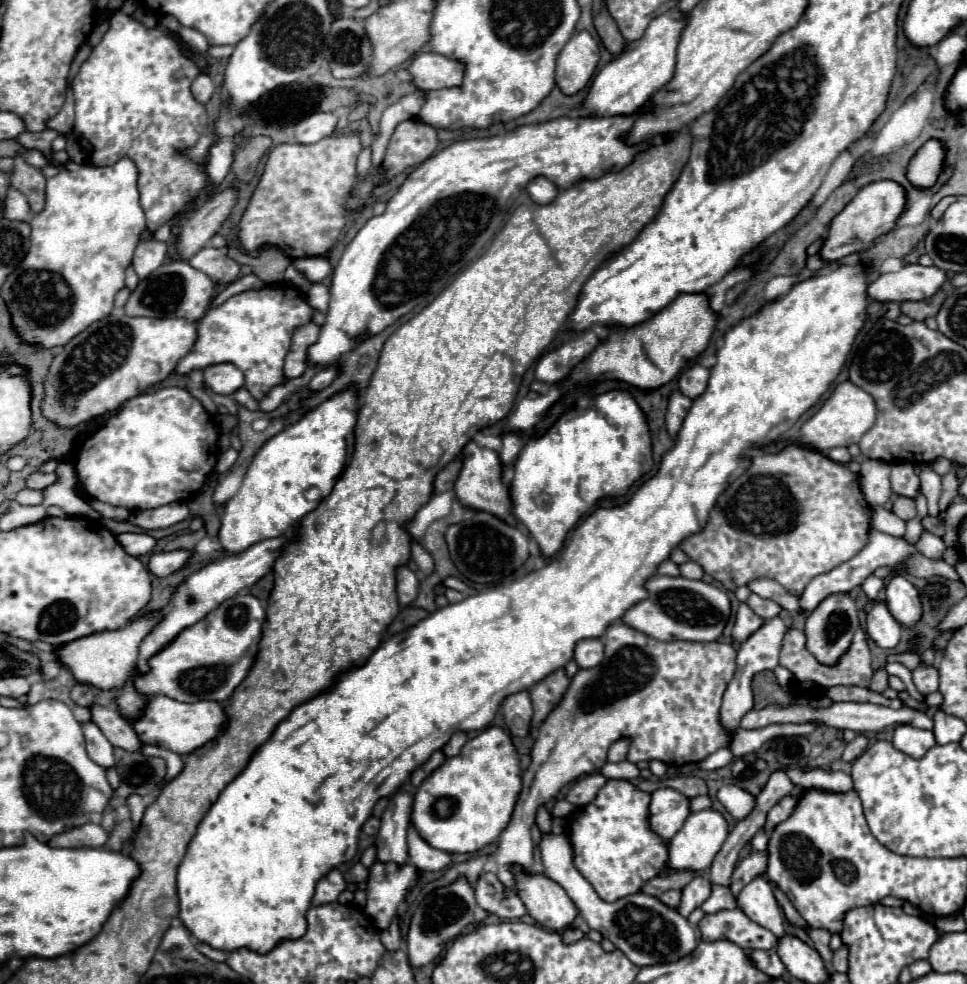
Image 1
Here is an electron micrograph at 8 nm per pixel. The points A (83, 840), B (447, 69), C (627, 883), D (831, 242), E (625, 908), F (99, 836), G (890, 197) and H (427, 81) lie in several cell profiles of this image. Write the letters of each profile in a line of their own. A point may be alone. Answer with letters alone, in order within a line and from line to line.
A F
B H
C
D G
E

